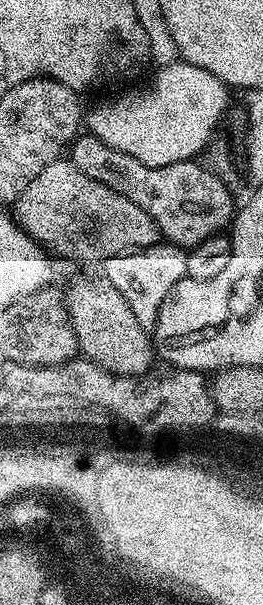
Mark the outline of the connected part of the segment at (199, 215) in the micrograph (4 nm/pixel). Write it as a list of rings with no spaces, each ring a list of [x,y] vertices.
[[[102,144],[96,145],[95,155],[83,150],[77,159],[80,170],[99,182],[110,186],[118,194],[124,194],[130,202],[147,213],[170,245],[180,248],[200,246],[207,238],[214,238],[226,231],[236,213],[233,195],[198,161],[174,162],[168,166],[146,166],[133,156],[121,154]]]

